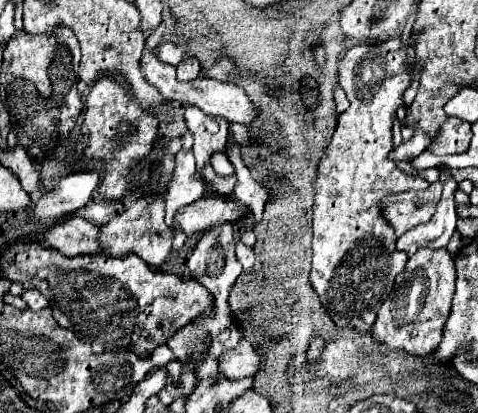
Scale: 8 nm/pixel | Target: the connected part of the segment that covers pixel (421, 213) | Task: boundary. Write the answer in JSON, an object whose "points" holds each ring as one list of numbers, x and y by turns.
{"points":[[439,182,429,184,429,188,423,192,391,194,381,202,381,216,387,220,387,224,395,230,395,236,399,238,407,230,425,224,435,214,439,198,441,198]]}

